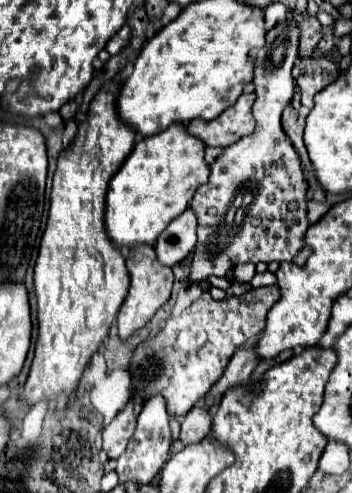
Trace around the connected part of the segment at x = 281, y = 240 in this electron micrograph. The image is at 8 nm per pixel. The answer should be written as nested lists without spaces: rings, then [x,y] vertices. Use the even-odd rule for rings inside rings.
[[[294,16],[290,20],[278,22],[266,34],[266,44],[250,52],[250,58],[254,58],[252,84],[256,86],[256,102],[254,102],[256,128],[250,136],[244,136],[238,142],[224,148],[224,152],[210,164],[208,182],[196,190],[190,202],[190,208],[198,220],[198,244],[190,266],[190,282],[202,282],[210,274],[226,276],[226,272],[240,262],[266,262],[266,264],[272,260],[290,262],[302,248],[302,238],[308,230],[308,218],[306,218],[308,198],[304,190],[304,174],[300,170],[300,158],[294,152],[292,144],[286,142],[286,134],[280,126],[282,110],[294,98],[296,84],[292,78],[292,66],[296,56],[298,56],[298,26]],[[230,208],[236,210],[236,222],[228,222],[226,226],[224,218]]]

